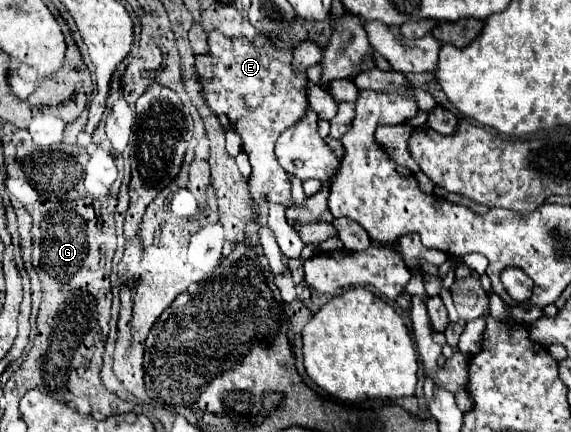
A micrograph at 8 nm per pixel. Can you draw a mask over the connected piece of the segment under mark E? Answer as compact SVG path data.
M222 33L208 35L210 51L206 55L196 57L194 71L196 83L202 87L202 97L206 105L224 113L234 131L242 137L242 145L246 155L250 157L252 175L250 175L250 193L256 203L280 203L292 207L290 193L290 177L280 167L274 155L274 143L278 135L296 125L308 107L308 77L306 73L296 73L292 69L292 51L282 51L268 37L256 35L254 39L246 37L224 37Z

